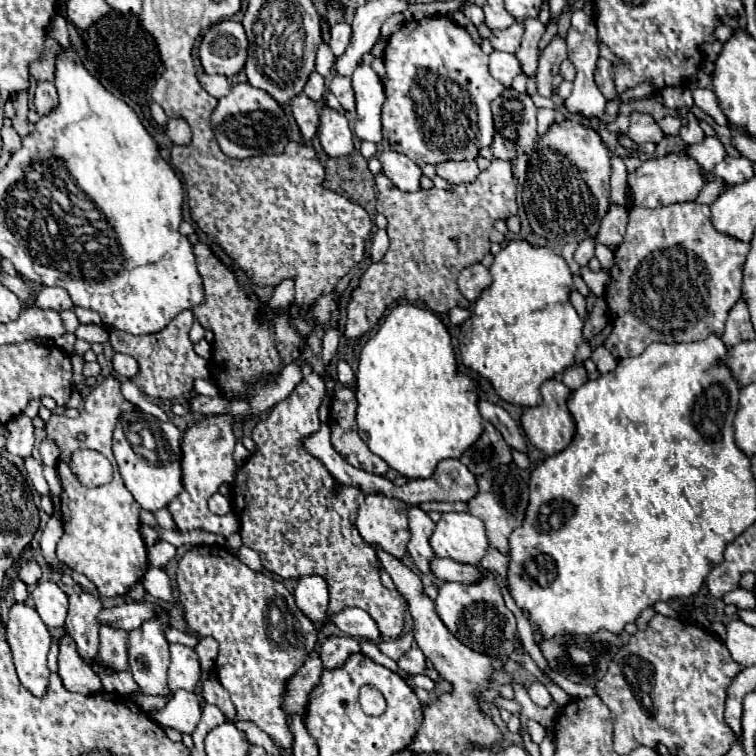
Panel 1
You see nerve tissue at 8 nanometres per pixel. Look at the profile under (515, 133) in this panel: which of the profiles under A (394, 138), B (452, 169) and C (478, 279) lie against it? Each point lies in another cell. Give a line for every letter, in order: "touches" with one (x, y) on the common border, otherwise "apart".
A: touches (492, 115)
B: apart
C: apart

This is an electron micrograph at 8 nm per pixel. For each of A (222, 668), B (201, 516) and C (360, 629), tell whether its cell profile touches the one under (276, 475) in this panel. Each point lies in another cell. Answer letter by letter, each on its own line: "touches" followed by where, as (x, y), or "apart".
A: touches (274, 576)
B: touches (238, 520)
C: touches (365, 611)

